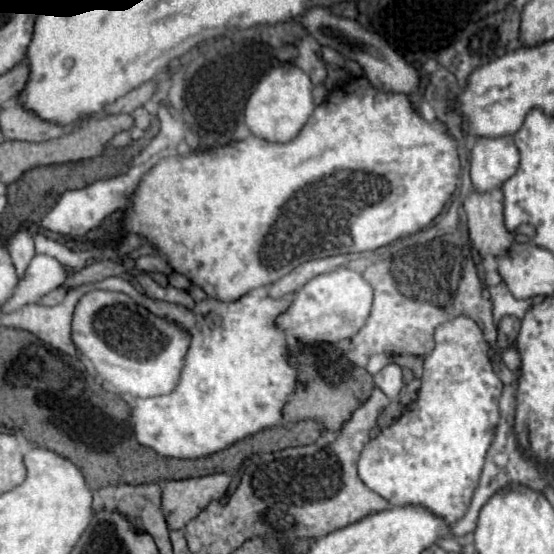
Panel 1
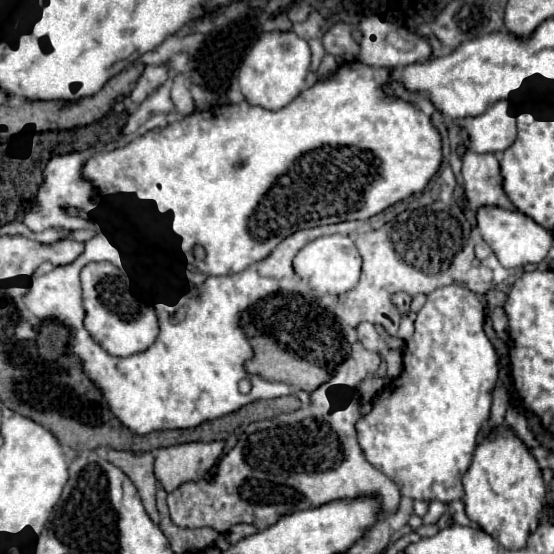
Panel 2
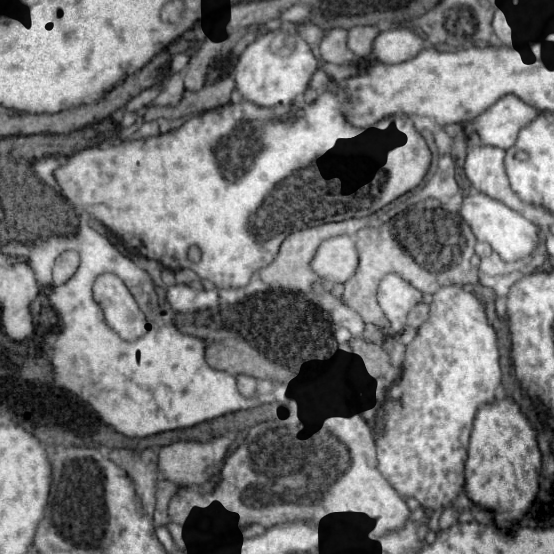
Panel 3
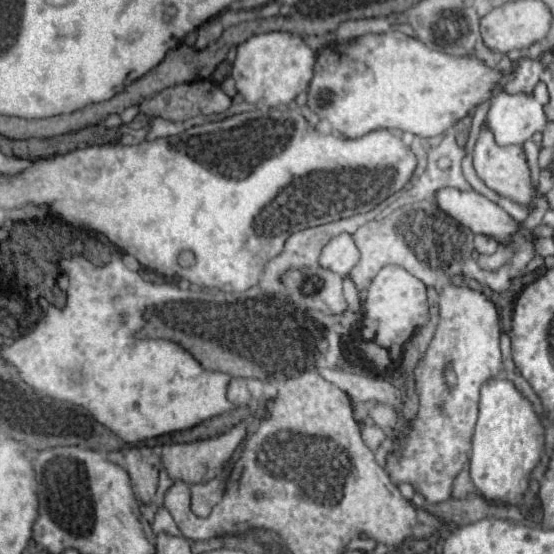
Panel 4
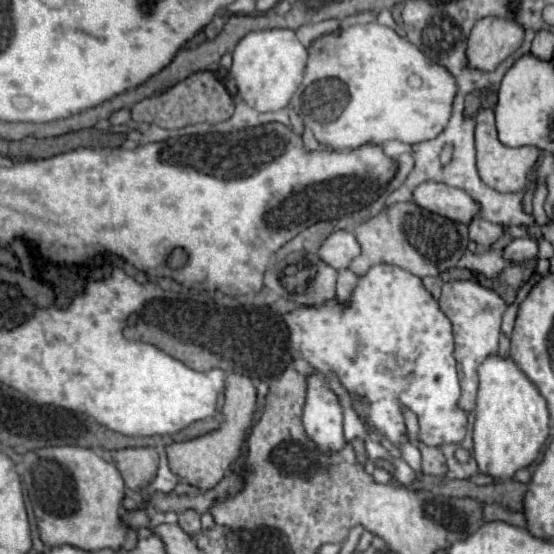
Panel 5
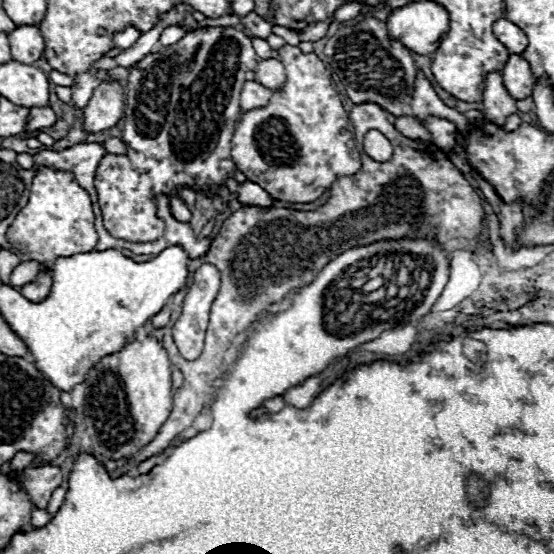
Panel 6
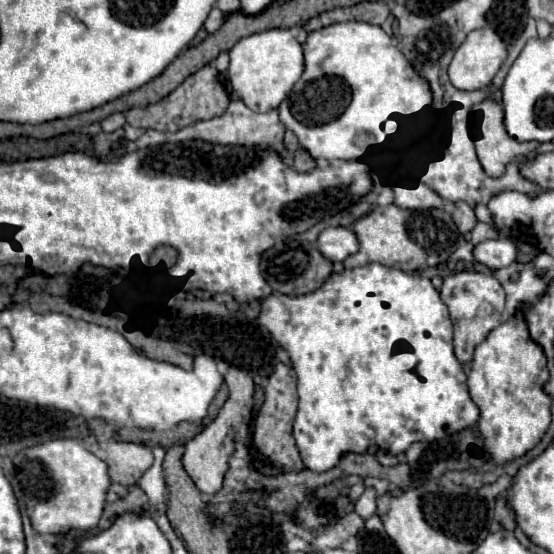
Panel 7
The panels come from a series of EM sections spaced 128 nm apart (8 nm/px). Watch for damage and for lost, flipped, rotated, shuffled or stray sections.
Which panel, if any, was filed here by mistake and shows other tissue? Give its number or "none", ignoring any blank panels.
6

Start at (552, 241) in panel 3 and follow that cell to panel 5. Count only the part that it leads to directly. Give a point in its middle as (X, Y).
(520, 250)

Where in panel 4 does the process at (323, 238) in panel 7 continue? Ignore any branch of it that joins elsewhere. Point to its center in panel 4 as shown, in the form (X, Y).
(341, 255)

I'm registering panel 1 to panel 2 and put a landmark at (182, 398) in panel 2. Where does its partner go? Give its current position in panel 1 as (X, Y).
(192, 432)

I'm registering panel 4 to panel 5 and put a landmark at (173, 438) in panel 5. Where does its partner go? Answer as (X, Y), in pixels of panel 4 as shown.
(173, 438)

